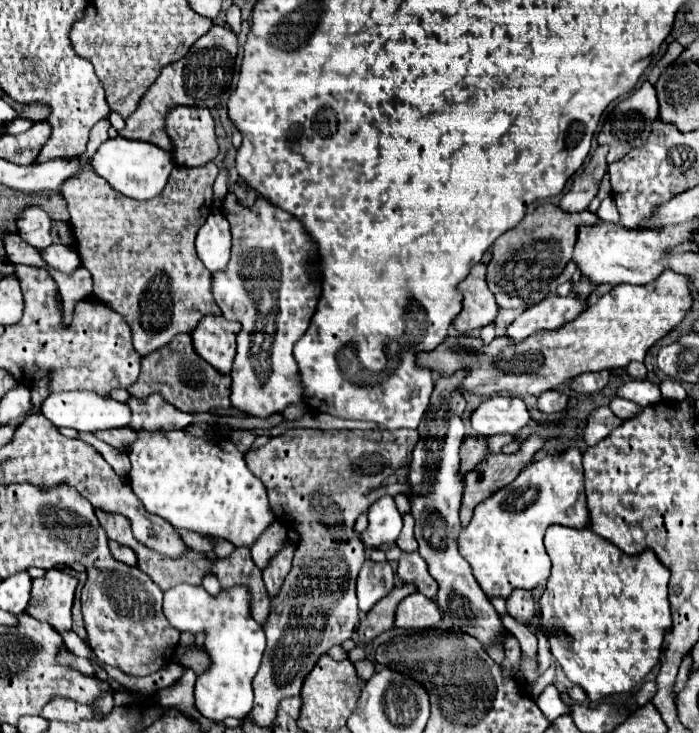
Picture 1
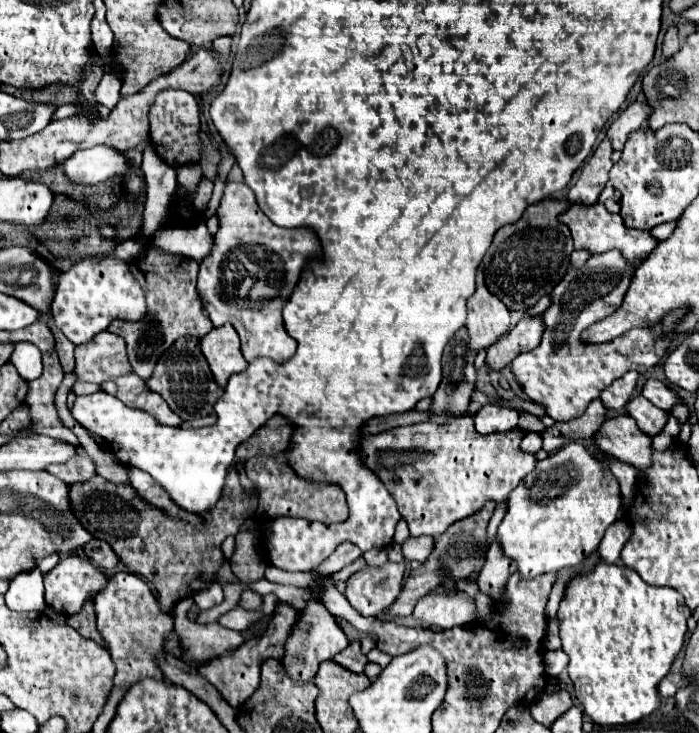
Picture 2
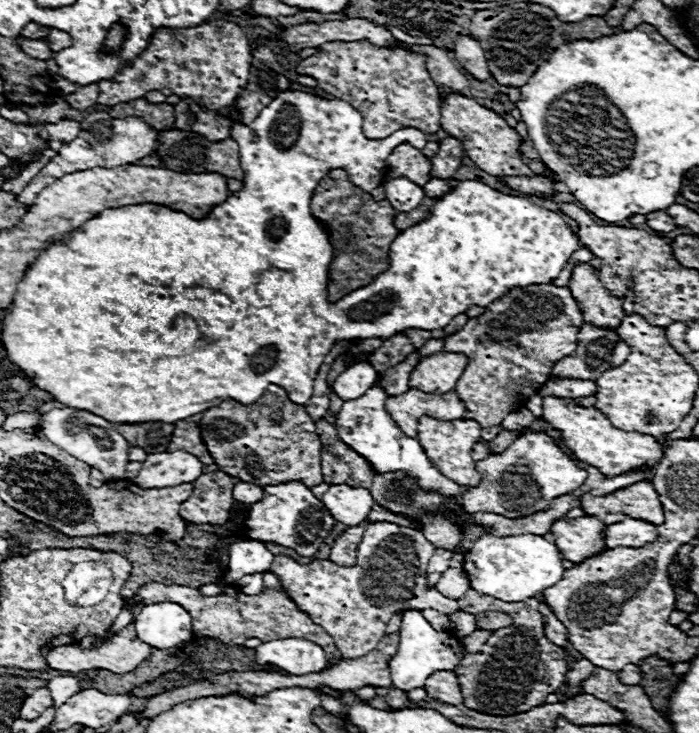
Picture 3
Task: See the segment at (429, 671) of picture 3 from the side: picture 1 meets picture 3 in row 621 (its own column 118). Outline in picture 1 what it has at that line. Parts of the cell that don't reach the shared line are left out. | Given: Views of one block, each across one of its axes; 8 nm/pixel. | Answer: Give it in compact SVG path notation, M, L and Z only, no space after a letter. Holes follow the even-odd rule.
M58 392L58 394L50 394L42 402L42 414L58 428L68 426L68 428L76 428L80 432L106 430L106 428L116 428L116 426L128 426L130 424L128 404L116 402L112 398L102 398L94 392Z

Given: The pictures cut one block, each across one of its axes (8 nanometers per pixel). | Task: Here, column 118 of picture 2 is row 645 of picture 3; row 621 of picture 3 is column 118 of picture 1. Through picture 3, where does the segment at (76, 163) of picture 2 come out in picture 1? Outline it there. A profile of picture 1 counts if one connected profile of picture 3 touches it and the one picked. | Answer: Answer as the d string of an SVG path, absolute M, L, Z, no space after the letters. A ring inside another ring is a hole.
M116 136L98 148L98 152L92 156L92 166L120 194L136 198L136 200L148 200L148 198L158 196L164 190L170 178L170 172L174 170L174 160L170 152L150 142L132 142L122 136Z

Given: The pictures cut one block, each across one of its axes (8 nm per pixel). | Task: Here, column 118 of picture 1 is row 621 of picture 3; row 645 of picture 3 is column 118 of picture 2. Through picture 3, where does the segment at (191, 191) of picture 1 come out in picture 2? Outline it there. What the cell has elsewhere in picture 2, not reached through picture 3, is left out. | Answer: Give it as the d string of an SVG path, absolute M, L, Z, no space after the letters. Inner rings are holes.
M140 230L140 236L144 238L144 246L142 246L138 258L130 264L130 274L138 280L138 284L144 290L148 314L136 322L114 320L108 326L108 330L126 340L130 364L132 364L134 372L146 380L146 378L150 378L160 354L164 350L168 350L176 338L180 338L180 336L202 338L214 326L212 326L210 318L204 314L204 306L202 306L202 300L196 290L196 276L198 276L200 264L182 254L170 254L170 252L160 250L154 244L154 236L144 236L142 230Z

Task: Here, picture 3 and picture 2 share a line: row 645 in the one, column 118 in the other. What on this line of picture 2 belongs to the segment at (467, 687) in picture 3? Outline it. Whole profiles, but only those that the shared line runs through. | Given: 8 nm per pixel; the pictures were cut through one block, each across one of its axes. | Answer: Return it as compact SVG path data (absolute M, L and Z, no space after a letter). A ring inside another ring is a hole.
M236 470L230 474L224 494L214 508L204 512L206 526L194 530L188 524L172 520L164 516L156 506L144 502L130 481L125 483L108 482L100 476L92 478L92 482L84 484L70 484L72 492L72 510L84 522L86 530L94 538L106 540L114 552L122 558L126 568L138 576L144 576L154 590L158 592L158 602L164 612L184 600L194 596L196 592L208 588L210 584L218 582L218 570L224 566L226 558L222 554L222 540L238 532L240 524L256 512L258 496L246 496L244 488L240 486Z

